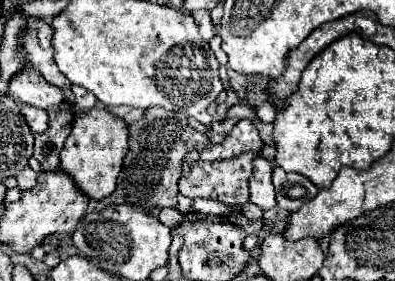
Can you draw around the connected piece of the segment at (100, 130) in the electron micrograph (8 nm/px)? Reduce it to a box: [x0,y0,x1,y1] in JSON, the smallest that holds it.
[61,107,127,201]

